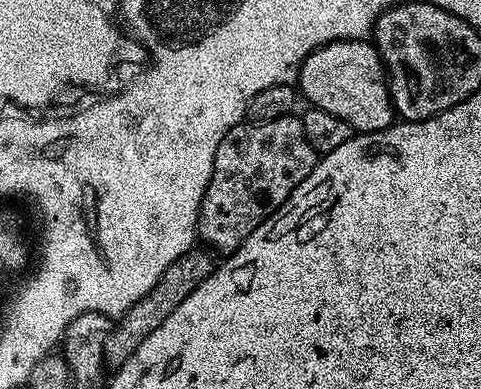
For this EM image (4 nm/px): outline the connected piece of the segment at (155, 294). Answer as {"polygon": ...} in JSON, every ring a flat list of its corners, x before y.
{"polygon":[[205,247,188,249,179,255,179,259,175,259,175,263,171,263,171,267,167,267,167,271,163,271,163,275,159,275,159,283,155,283,155,287,151,287,151,291,147,291,147,295,135,303,135,307,121,314,111,335,107,335,105,344,105,359,110,366,123,364,137,350,139,343,143,343,143,339,147,339,147,335,151,335,151,331,155,331,155,327,159,327,163,319,167,319,167,315,171,315,171,311,175,311,175,307,179,307,179,303,183,303,183,299,187,299,187,295,191,295,199,283,203,283,203,279,211,276,215,268,212,255]]}

